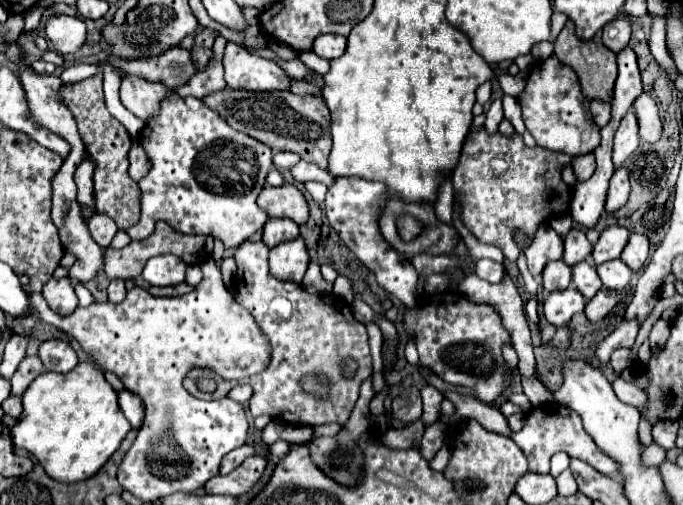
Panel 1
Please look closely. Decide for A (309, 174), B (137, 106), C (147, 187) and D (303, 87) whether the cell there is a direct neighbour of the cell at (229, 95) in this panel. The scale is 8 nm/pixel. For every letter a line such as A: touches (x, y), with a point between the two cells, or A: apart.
A: touches (313, 163)
B: apart
C: touches (235, 128)
D: touches (304, 93)

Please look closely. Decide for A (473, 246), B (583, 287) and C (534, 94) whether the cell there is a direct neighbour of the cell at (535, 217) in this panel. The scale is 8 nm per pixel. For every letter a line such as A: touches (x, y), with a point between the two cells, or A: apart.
A: touches (475, 235)
B: apart
C: touches (554, 151)

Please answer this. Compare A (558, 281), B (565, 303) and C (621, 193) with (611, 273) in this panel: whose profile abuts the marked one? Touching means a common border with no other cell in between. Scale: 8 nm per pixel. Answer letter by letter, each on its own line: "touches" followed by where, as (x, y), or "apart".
A: apart
B: apart
C: apart

